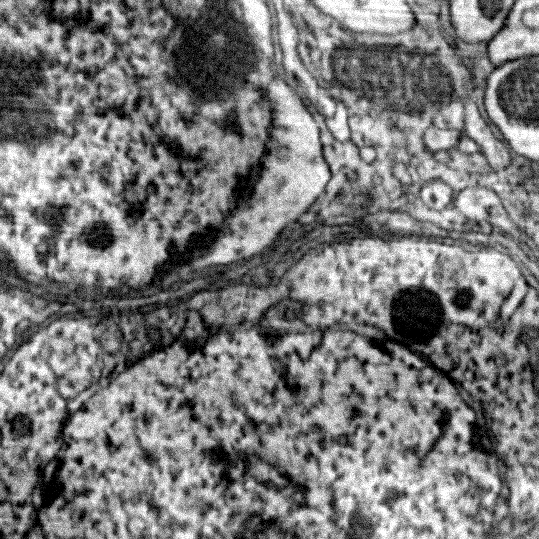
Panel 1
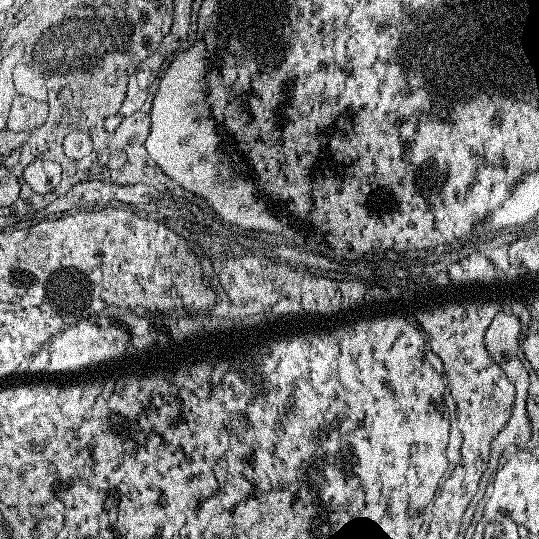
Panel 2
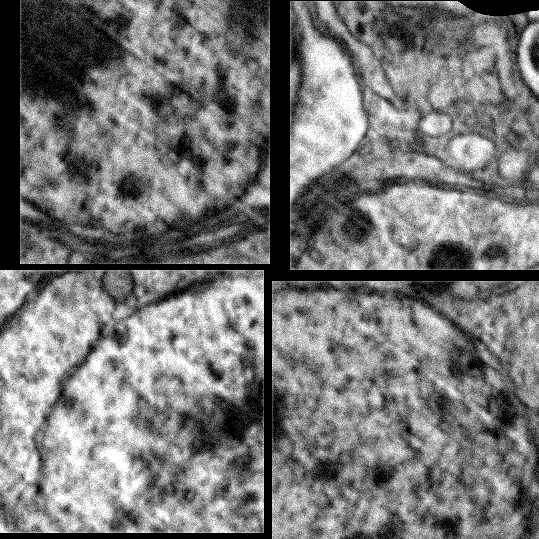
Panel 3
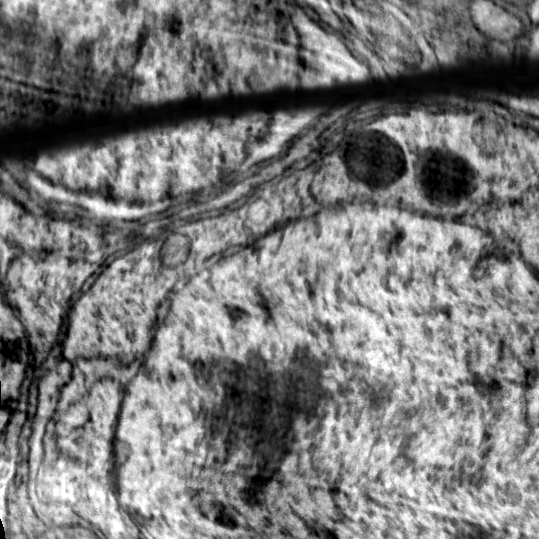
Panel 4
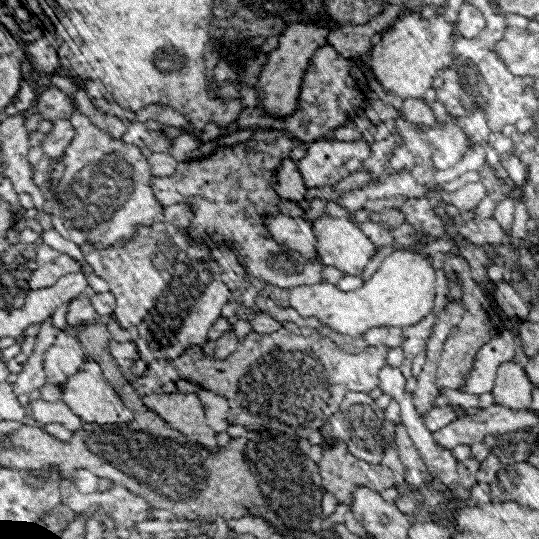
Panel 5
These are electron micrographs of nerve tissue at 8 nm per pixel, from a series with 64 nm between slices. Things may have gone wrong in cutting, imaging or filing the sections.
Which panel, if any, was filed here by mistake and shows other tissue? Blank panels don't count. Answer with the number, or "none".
5

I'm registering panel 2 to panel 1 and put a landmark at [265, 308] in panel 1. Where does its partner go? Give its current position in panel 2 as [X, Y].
[219, 290]

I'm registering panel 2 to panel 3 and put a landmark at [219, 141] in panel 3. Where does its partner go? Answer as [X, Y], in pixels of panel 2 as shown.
[293, 157]

